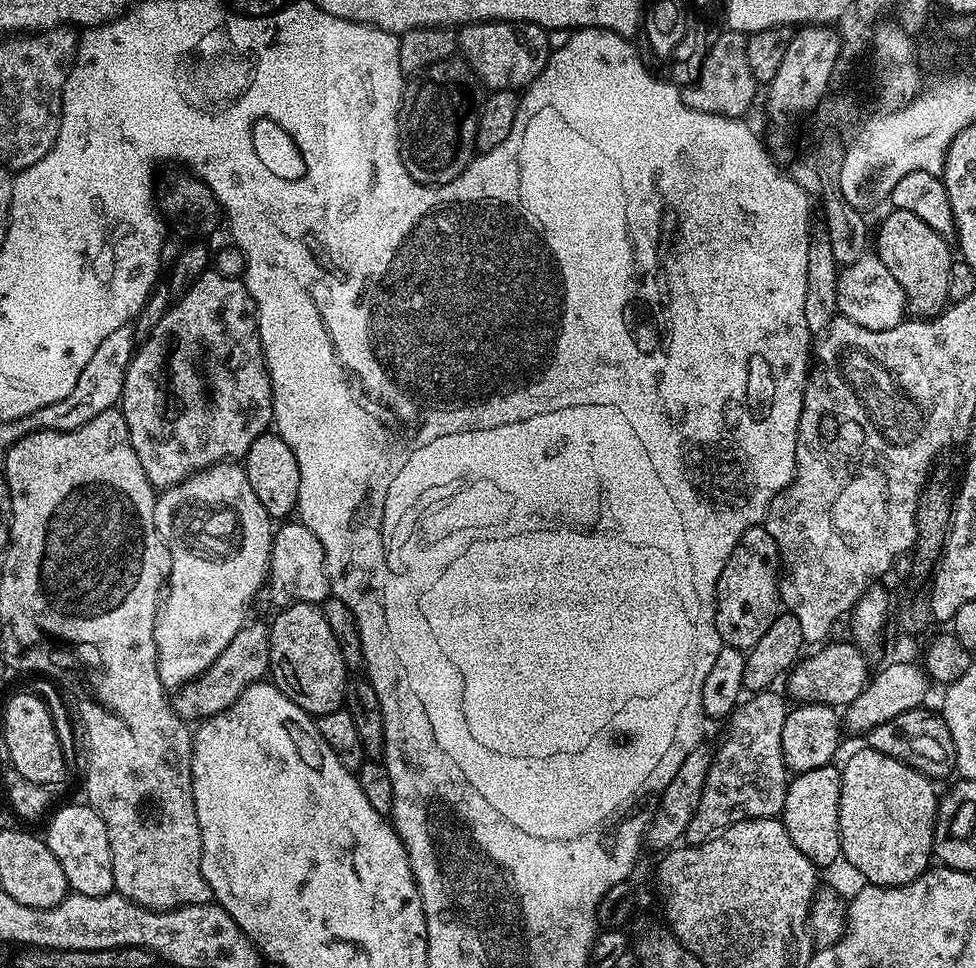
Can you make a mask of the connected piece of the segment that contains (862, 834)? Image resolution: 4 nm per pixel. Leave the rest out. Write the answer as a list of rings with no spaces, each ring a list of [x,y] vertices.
[[[861,747],[861,752],[856,752],[845,764],[842,764],[840,774],[840,850],[843,859],[849,860],[862,875],[868,884],[877,884],[879,888],[897,888],[903,884],[909,884],[919,878],[922,873],[928,871],[934,860],[932,843],[934,842],[934,830],[936,829],[936,810],[938,807],[938,792],[935,792],[933,781],[922,775],[918,770],[906,766],[901,760],[887,756],[881,752],[875,752],[873,748]]]

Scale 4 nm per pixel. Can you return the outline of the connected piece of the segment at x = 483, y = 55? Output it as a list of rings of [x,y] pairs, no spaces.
[[[521,20],[481,22],[466,24],[459,29],[458,48],[485,89],[524,90],[529,84],[533,84],[548,64],[548,36],[549,33],[537,24],[527,24]]]

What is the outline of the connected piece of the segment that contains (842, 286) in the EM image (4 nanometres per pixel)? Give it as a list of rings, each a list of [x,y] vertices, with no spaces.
[[[865,254],[858,262],[843,265],[838,278],[838,313],[843,319],[875,332],[894,330],[894,326],[904,323],[907,308],[908,299],[904,297],[902,286],[898,286],[898,278],[886,270],[879,256]]]

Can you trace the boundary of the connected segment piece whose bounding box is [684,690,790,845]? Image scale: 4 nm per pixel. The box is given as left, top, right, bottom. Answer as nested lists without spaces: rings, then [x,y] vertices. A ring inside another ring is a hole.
[[[776,690],[749,695],[727,721],[728,733],[725,734],[720,749],[715,749],[712,765],[706,774],[702,798],[698,802],[698,810],[694,810],[694,818],[690,818],[690,826],[686,826],[684,831],[684,840],[689,845],[706,842],[731,824],[758,818],[771,820],[783,813],[790,773],[782,758],[782,726],[790,708],[789,705],[784,705],[785,697],[781,696]]]

